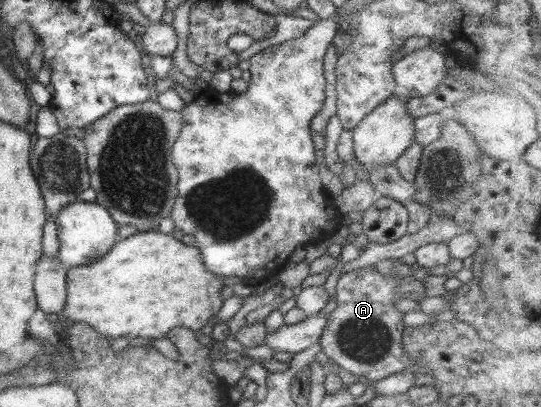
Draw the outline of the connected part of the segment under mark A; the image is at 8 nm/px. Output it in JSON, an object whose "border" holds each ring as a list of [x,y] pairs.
{"border":[[[365,266],[341,274],[335,291],[336,307],[327,315],[327,324],[318,341],[322,353],[357,380],[379,381],[406,366],[414,368],[401,345],[405,325],[402,313],[393,306],[393,301],[425,299],[425,290],[419,280],[412,276],[384,276],[374,266]]]}

